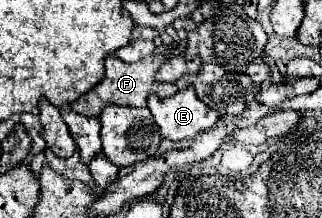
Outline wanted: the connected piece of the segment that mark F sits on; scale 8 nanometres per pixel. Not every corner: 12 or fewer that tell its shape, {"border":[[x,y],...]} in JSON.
{"border":[[163,55],[105,59],[105,79],[69,107],[97,117],[103,107],[143,107]]}

